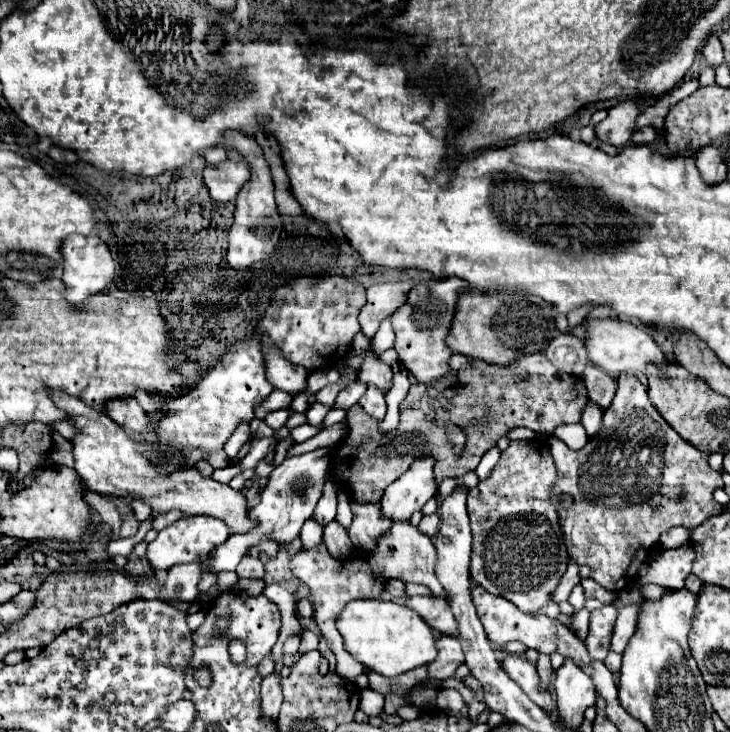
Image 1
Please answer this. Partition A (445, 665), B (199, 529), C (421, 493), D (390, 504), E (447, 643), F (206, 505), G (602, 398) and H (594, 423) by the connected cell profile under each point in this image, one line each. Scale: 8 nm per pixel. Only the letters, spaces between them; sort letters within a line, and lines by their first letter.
A E
B
C D
F
G
H

